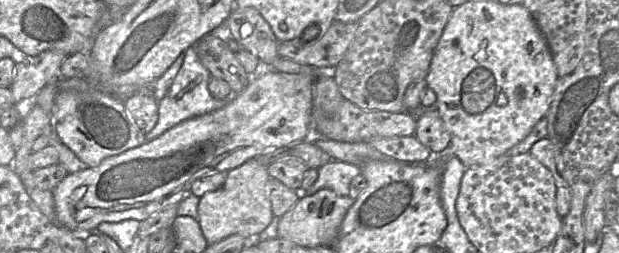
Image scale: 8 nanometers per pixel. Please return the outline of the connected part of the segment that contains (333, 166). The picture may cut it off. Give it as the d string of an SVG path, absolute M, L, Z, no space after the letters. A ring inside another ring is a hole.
M331 160L318 168L317 180L305 192L300 192L300 198L313 195L321 189L331 189L338 196L348 196L351 180L360 173L360 167L354 164Z

